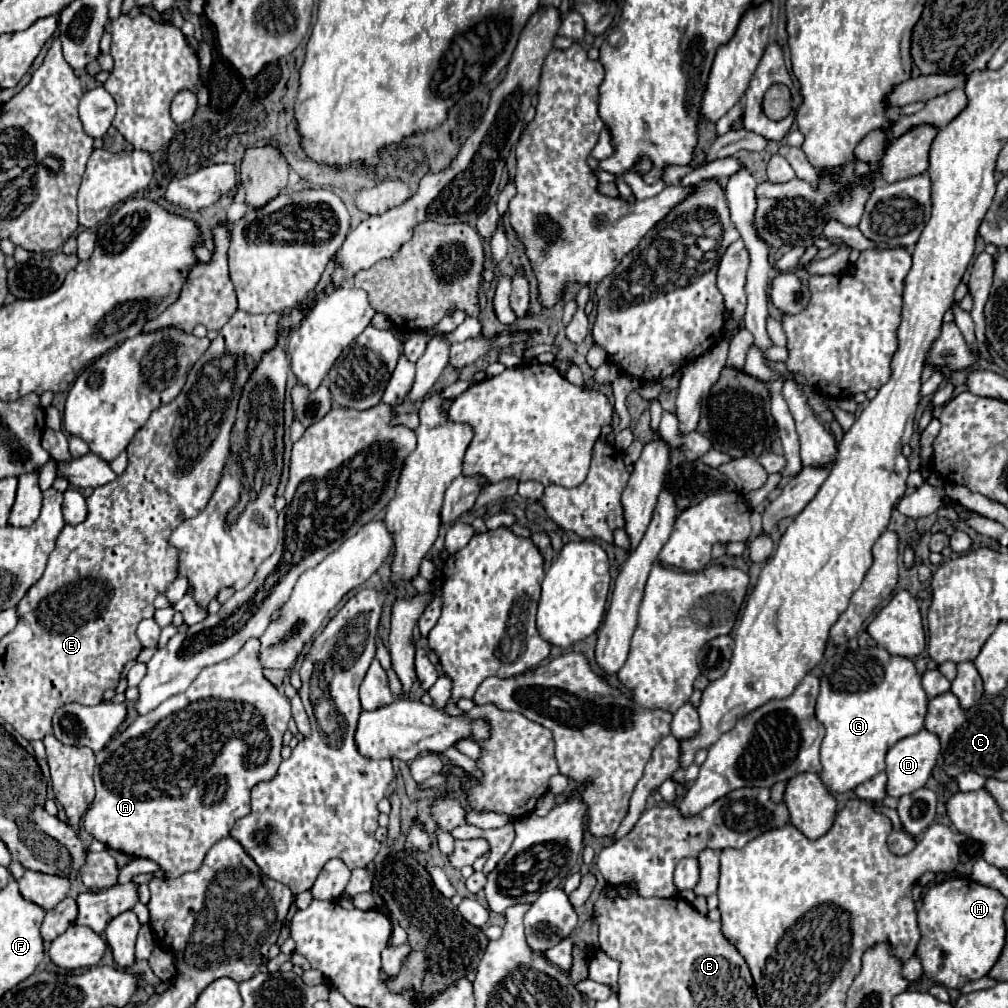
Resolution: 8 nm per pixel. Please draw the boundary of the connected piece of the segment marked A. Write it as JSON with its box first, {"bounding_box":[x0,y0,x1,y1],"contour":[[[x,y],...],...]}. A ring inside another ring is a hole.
{"bounding_box":[84,638,290,878],"contour":[[[250,638],[238,654],[234,654],[230,660],[224,660],[220,664],[214,664],[210,668],[204,668],[198,678],[188,686],[186,692],[176,694],[172,698],[168,698],[166,702],[162,702],[156,710],[136,718],[124,732],[120,732],[118,736],[114,736],[110,740],[110,744],[100,750],[96,754],[96,770],[94,770],[94,784],[96,784],[96,798],[90,804],[88,812],[84,814],[84,828],[86,832],[98,840],[104,842],[108,848],[120,850],[124,854],[130,856],[138,856],[138,858],[148,858],[152,862],[156,862],[160,866],[160,870],[166,874],[166,878],[176,878],[184,872],[190,870],[198,870],[206,852],[210,850],[212,844],[216,844],[218,840],[226,838],[234,820],[246,816],[250,812],[250,790],[252,786],[256,786],[258,782],[264,780],[272,780],[276,776],[278,764],[282,762],[280,758],[280,748],[282,748],[282,734],[288,728],[288,720],[290,720],[290,702],[286,696],[280,696],[280,692],[276,690],[274,684],[270,684],[264,674],[262,674],[262,664],[260,664],[260,640],[258,638]]]}

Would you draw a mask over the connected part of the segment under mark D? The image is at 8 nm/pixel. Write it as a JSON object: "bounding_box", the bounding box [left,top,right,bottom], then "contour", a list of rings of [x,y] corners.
{"bounding_box":[886,728,940,796],"contour":[[[926,728],[896,742],[886,754],[888,794],[904,796],[926,784],[940,754],[940,740]]]}

